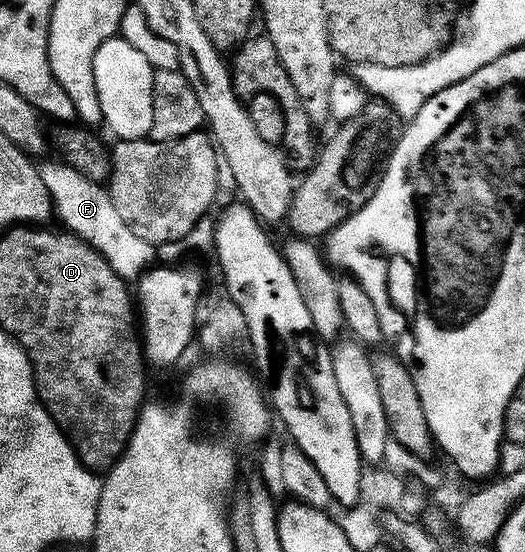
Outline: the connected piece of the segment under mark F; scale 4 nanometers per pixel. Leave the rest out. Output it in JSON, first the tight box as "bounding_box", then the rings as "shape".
{"bounding_box":[39,162,156,280],"shape":[[[46,162],[39,165],[39,174],[44,182],[45,190],[49,192],[51,209],[58,214],[63,227],[69,233],[82,238],[96,252],[108,260],[110,267],[124,279],[137,280],[151,269],[156,262],[155,243],[143,240],[124,224],[120,212],[116,212],[109,191],[101,184],[80,176],[65,162]]]}

